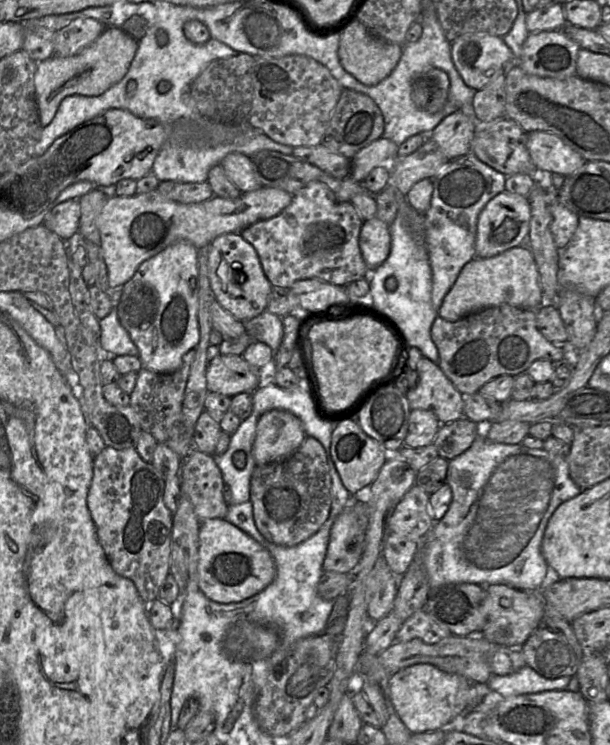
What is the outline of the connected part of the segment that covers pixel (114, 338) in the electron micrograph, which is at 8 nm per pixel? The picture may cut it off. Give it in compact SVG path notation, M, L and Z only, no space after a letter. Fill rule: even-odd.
M122 287L108 288L104 291L111 297L112 309L107 316L99 320L101 329L100 347L113 352L117 356L138 356L139 351L137 346L118 319L117 306L121 298Z

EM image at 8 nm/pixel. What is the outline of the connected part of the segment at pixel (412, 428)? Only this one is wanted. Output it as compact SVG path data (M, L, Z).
M413 409L409 417L409 425L404 445L419 448L433 443L441 423L435 414L428 410Z

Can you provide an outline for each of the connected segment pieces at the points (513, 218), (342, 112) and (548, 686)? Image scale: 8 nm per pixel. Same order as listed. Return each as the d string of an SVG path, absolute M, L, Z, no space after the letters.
M504 190L492 198L478 216L475 257L490 258L508 249L521 246L528 240L530 212L528 198L519 194Z
M344 88L322 138L322 144L331 151L352 159L359 150L381 138L383 132L384 118L374 100L365 94Z
M526 665L509 675L493 675L488 680L487 685L491 691L497 693L501 698L508 698L522 694L566 690L570 678L564 676L548 679Z

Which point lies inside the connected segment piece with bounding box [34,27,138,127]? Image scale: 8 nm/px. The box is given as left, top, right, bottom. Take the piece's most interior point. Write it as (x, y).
(96, 68)

